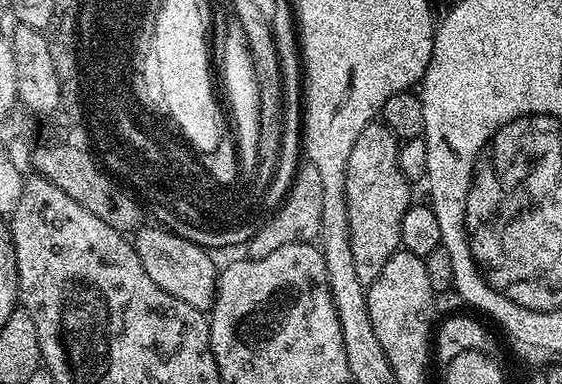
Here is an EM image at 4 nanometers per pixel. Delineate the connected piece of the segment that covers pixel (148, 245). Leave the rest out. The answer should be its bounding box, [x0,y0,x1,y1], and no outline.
[132,224,219,311]

